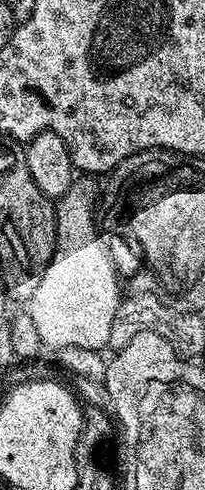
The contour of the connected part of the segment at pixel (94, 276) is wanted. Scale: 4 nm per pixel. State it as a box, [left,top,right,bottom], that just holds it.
[26,175,122,351]

